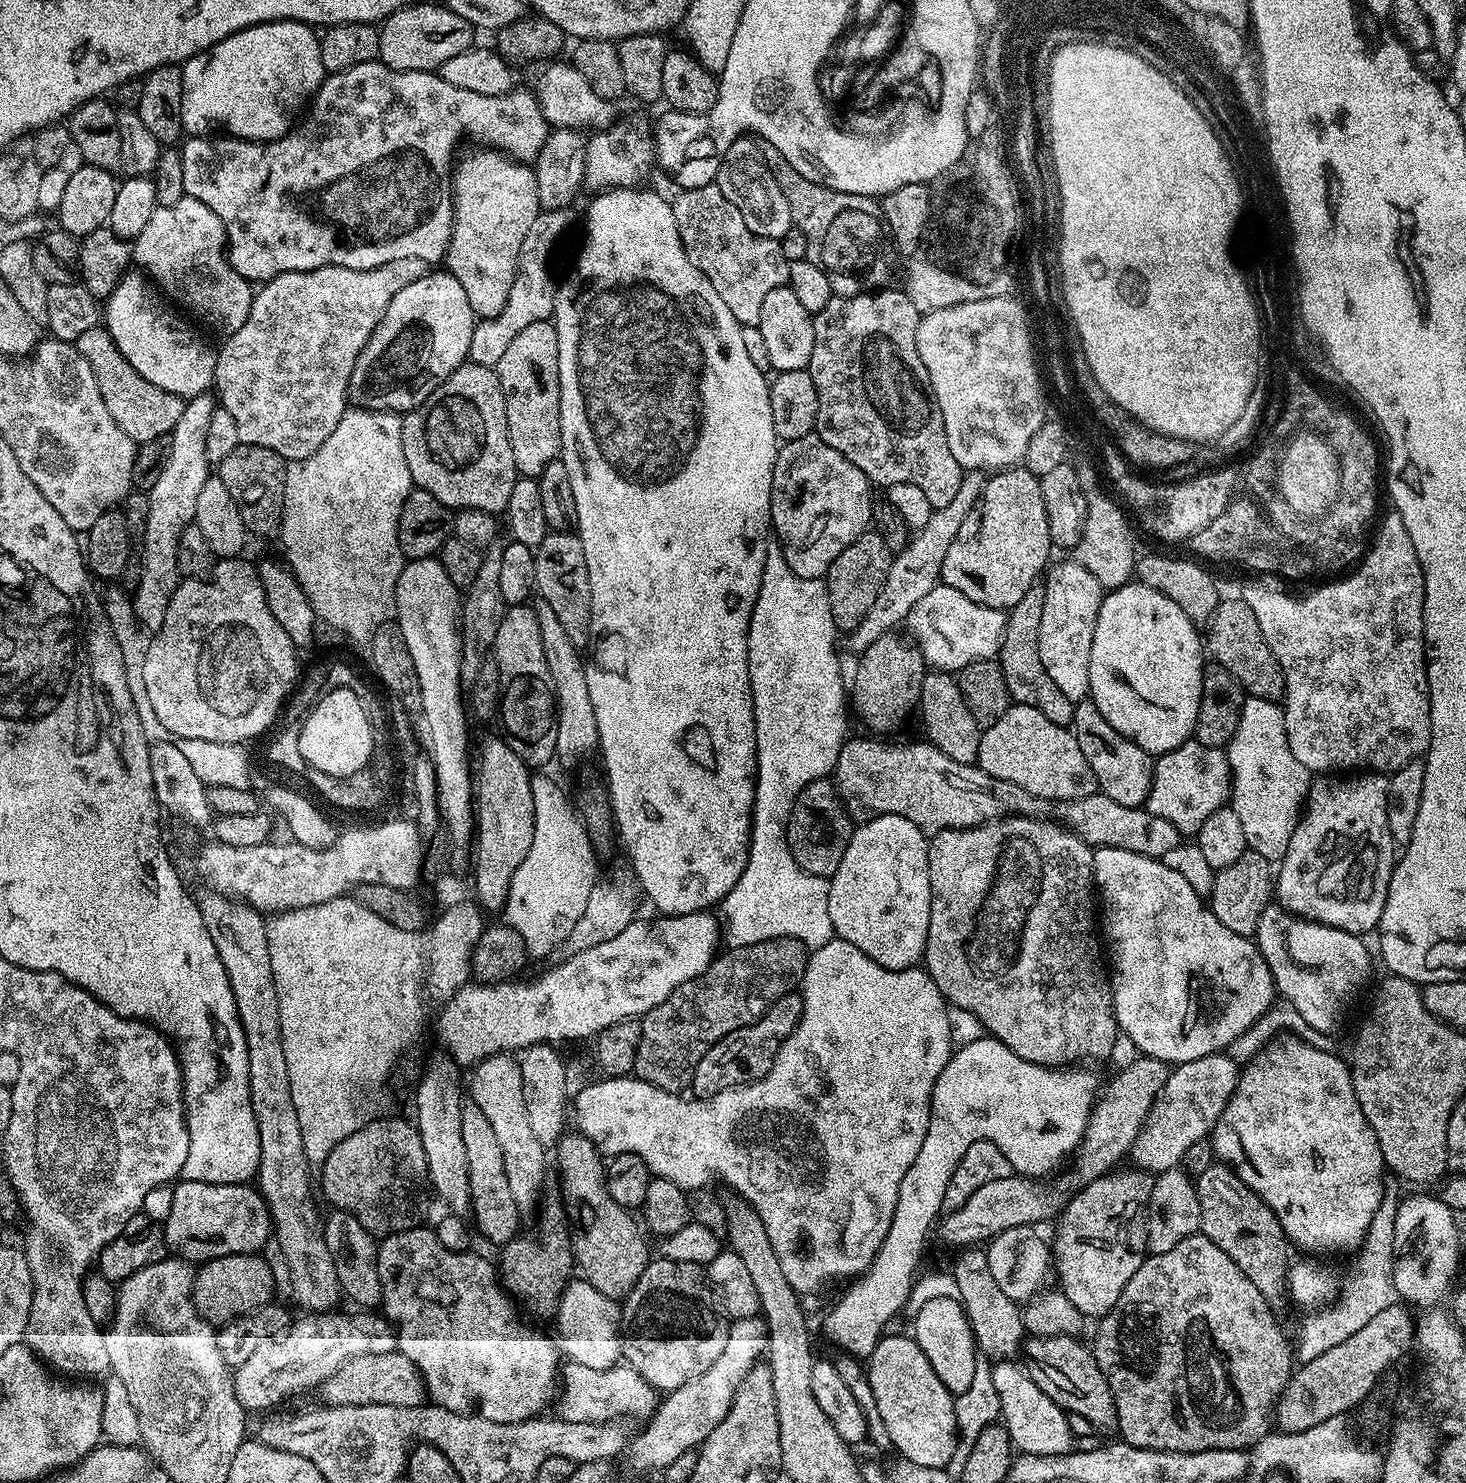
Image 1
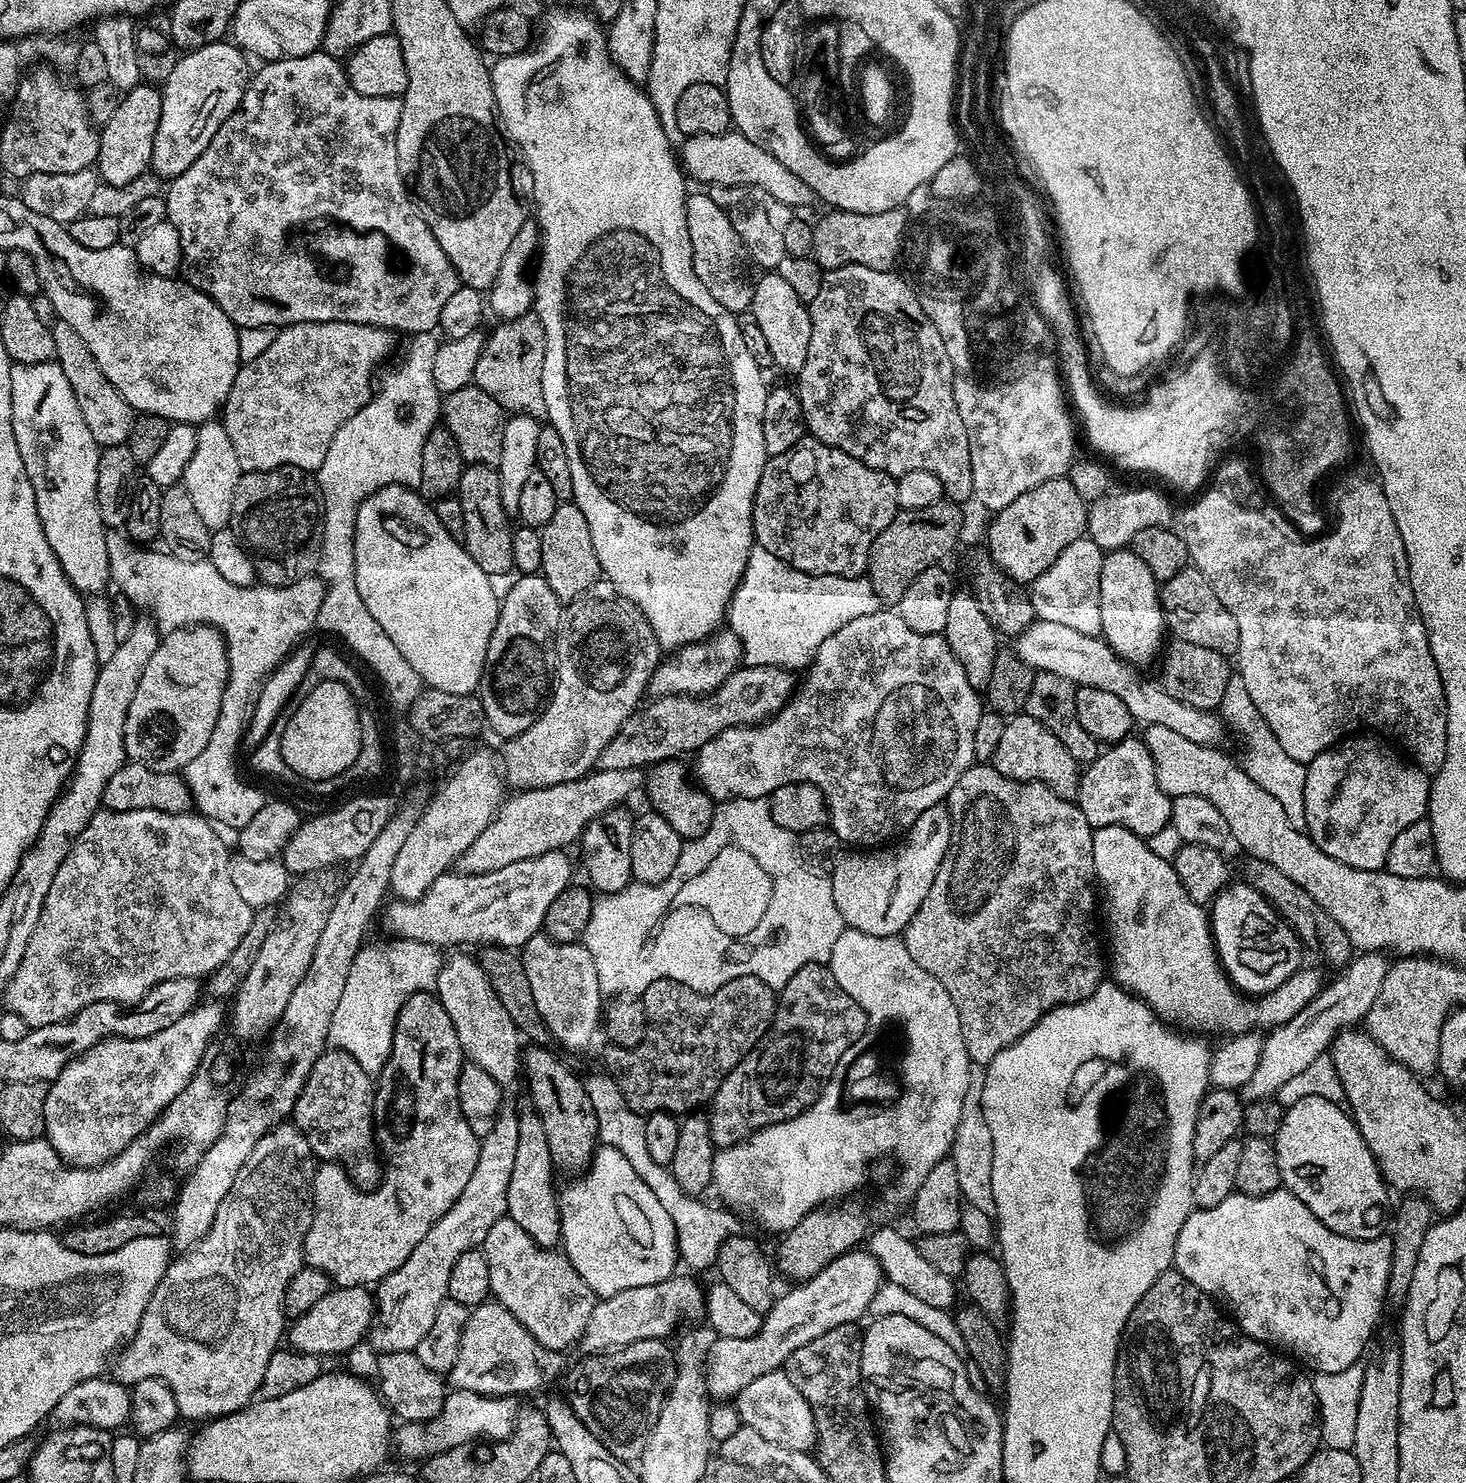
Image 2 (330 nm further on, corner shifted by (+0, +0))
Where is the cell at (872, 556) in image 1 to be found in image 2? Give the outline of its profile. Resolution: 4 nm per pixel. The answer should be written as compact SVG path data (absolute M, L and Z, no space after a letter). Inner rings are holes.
M945 498L934 502L934 506L922 506L922 510L901 510L896 513L894 522L878 534L868 555L866 579L874 586L881 605L899 605L902 594L910 587L910 582L922 574L922 570L937 567L940 560L960 540L964 528L961 505Z

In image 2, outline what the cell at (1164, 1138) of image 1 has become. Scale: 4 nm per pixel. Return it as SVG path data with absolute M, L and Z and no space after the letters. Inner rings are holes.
M1360 952L1359 955L1348 961L1346 967L1341 971L1345 972L1333 984L1332 981L1325 983L1324 987L1320 989L1320 993L1301 1012L1294 1014L1294 1018L1290 1018L1290 1022L1273 1027L1271 1029L1272 1034L1270 1036L1268 1034L1263 1039L1261 1056L1255 1072L1240 1089L1241 1099L1246 1102L1251 1102L1251 1100L1259 1102L1275 1097L1279 1088L1290 1081L1290 1078L1294 1078L1296 1074L1303 1072L1306 1066L1310 1066L1316 1058L1331 1049L1332 1040L1339 1032L1359 1025L1363 1021L1364 1015L1370 1010L1370 1006L1374 1004L1374 998L1378 998L1378 990L1382 990L1382 982L1386 982L1389 967L1390 960L1385 953Z

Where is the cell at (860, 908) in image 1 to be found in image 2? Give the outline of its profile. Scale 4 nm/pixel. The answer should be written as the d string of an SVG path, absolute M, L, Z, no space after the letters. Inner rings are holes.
M941 802L930 806L930 810L926 810L912 823L903 839L896 842L901 844L876 846L871 850L852 850L849 856L841 855L830 873L830 879L834 902L838 902L838 914L842 914L845 925L862 930L862 934L900 936L904 927L914 918L918 906L922 906L922 898L930 894L930 886L934 886L934 874L938 874L938 866L942 866L944 855L948 853L953 839L952 809L947 803Z

